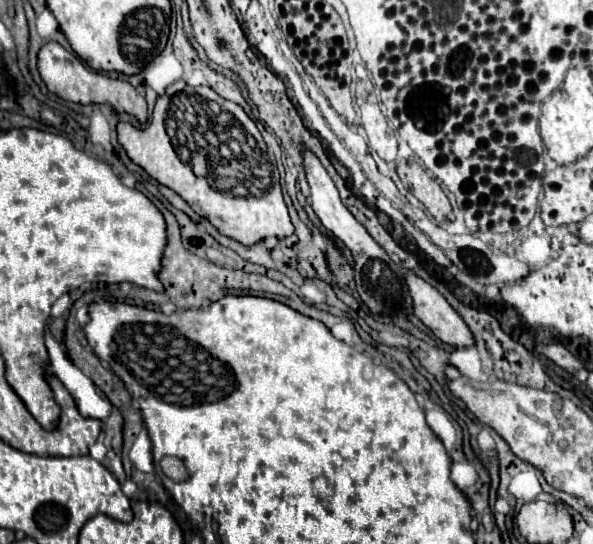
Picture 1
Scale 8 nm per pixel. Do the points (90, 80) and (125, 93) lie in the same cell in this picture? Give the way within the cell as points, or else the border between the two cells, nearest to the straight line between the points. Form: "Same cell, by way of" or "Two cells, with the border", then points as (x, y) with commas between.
Same cell, by way of (106, 89)

